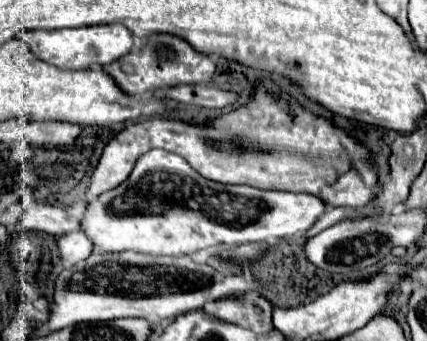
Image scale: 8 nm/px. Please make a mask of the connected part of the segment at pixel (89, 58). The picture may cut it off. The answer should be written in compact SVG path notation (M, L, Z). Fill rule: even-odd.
M88 26L88 28L62 28L62 30L30 30L18 36L24 40L32 54L62 70L86 70L90 66L106 66L128 54L134 48L134 36L124 26Z

